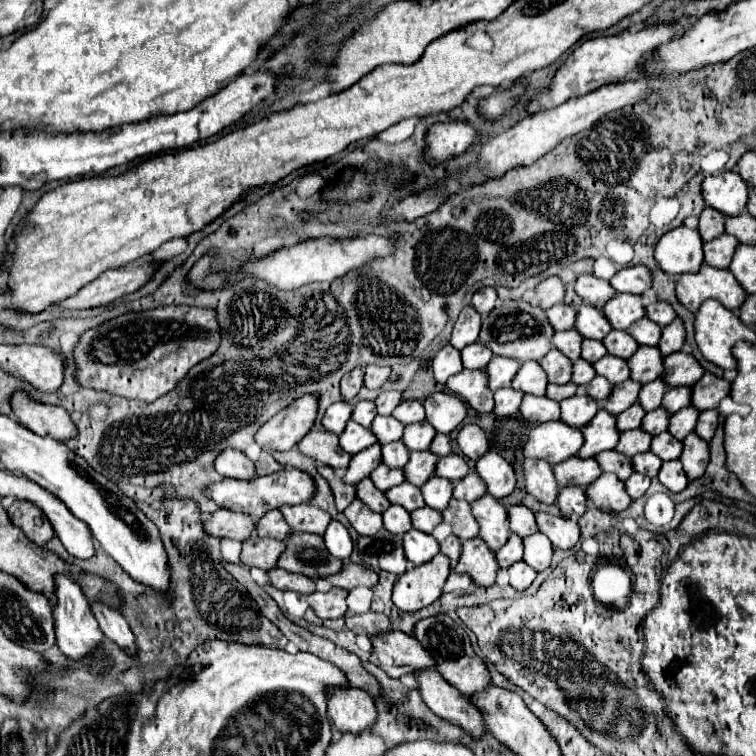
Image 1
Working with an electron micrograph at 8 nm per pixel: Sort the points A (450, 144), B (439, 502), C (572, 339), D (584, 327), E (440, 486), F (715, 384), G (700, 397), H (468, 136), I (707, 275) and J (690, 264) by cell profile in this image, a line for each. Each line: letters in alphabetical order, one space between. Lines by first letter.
A H
B E
C
D
F G
I
J

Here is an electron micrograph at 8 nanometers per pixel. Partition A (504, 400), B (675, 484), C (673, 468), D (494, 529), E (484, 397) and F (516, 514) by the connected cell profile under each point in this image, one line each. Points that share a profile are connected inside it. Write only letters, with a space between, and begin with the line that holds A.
A
B C
D
E
F

